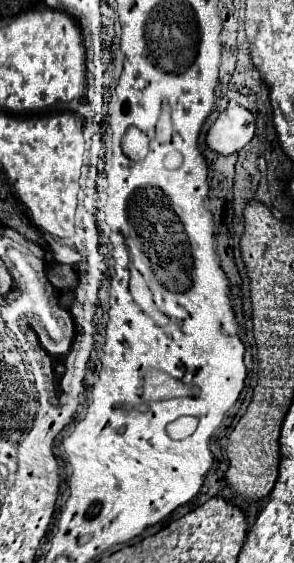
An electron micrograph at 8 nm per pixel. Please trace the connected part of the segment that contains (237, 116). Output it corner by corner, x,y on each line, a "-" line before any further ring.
228,106
206,134
210,150
230,156
240,152
254,136
254,116
242,106

